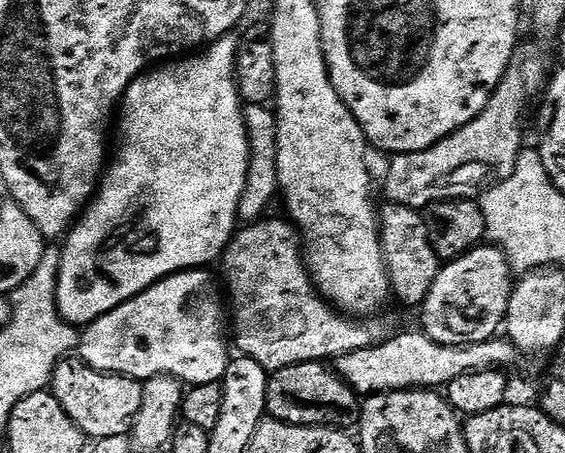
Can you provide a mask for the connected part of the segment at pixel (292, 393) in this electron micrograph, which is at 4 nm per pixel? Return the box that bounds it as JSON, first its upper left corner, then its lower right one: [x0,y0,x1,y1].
[266,362,361,430]

